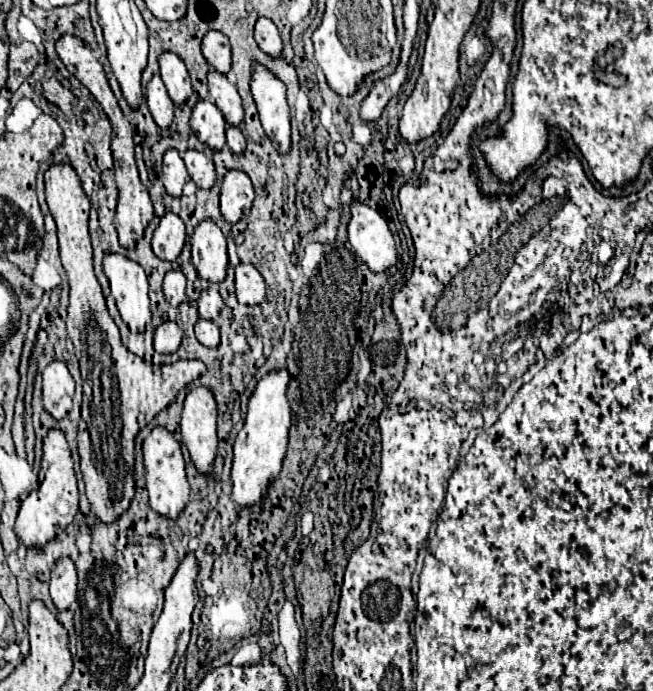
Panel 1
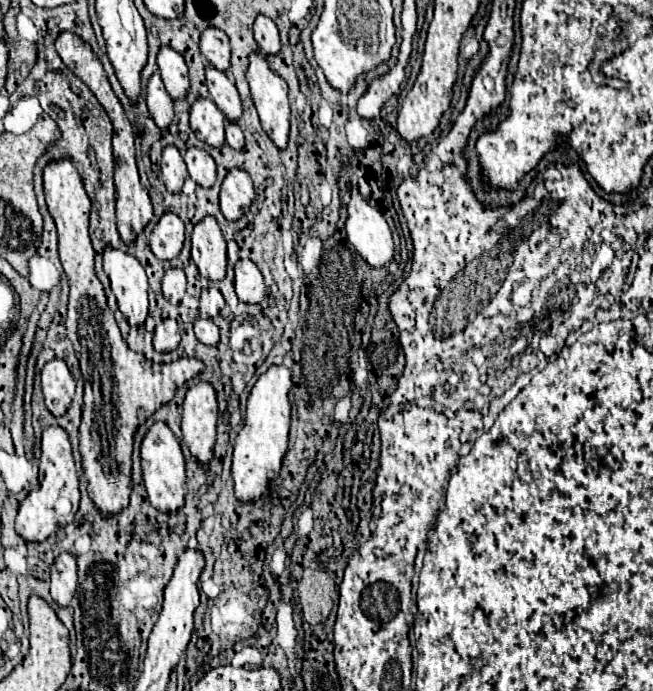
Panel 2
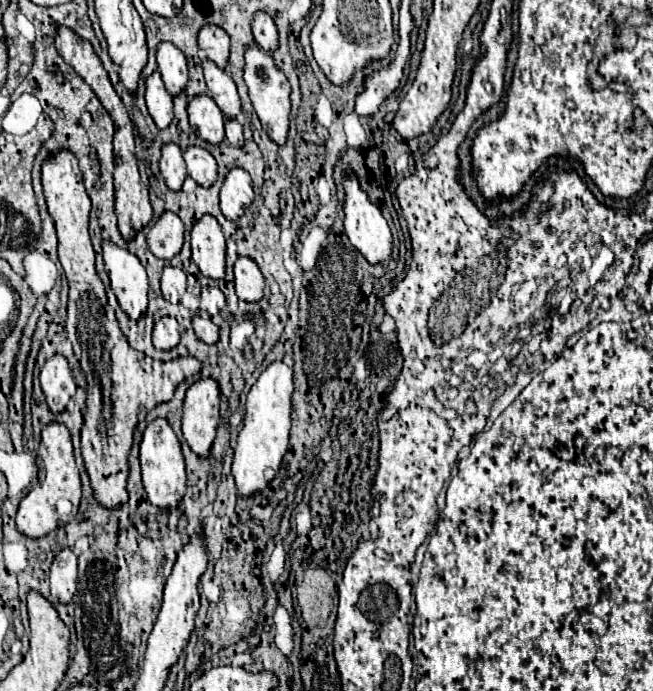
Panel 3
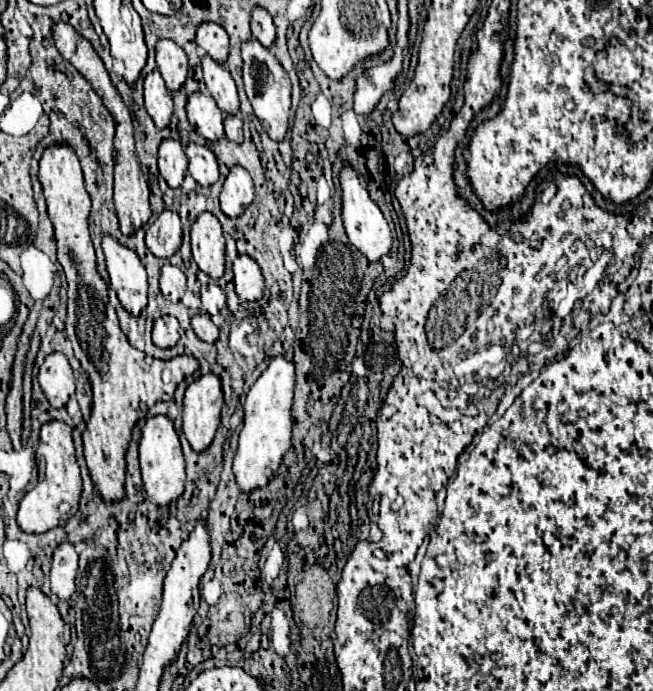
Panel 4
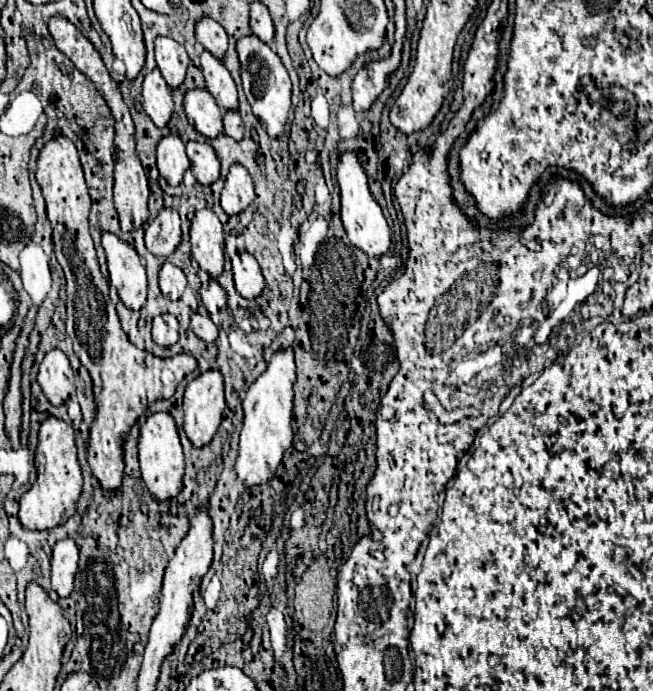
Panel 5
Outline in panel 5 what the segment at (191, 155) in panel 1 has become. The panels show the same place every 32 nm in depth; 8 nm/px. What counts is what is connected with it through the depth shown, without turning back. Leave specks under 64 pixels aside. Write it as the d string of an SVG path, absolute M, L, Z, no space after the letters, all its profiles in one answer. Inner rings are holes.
M190 140L186 144L186 154L188 154L190 162L192 162L192 174L200 184L208 186L208 184L218 180L220 160L218 160L218 156L216 156L216 152L214 152L214 148L210 144Z

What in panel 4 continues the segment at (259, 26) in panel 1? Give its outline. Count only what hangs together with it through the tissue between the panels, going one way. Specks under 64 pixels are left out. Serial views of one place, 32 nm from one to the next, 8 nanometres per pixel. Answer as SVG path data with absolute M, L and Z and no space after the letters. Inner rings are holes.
M256 6L252 10L252 36L260 40L264 46L270 46L276 40L276 28L272 22L272 16L268 14L266 8Z

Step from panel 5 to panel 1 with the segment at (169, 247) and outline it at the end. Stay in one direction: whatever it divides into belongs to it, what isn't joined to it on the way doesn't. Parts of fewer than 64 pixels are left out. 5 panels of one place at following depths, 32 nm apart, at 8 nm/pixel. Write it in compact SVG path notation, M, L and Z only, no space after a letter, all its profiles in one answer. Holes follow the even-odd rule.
M166 212L152 234L152 250L160 260L172 262L180 256L184 240L186 240L184 222L176 214Z

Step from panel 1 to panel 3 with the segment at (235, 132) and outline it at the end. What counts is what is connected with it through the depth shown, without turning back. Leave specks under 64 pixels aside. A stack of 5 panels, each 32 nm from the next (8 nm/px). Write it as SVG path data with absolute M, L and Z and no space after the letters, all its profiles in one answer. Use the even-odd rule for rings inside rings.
M228 118L226 120L226 140L234 146L242 146L244 144L244 136L242 136L242 124L238 120Z

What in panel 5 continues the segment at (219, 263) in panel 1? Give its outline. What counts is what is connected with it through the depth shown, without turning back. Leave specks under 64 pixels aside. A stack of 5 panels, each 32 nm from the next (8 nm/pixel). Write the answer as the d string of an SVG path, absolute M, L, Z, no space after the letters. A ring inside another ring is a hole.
M198 210L190 226L192 256L210 276L220 276L224 268L224 230L218 216L210 210Z

